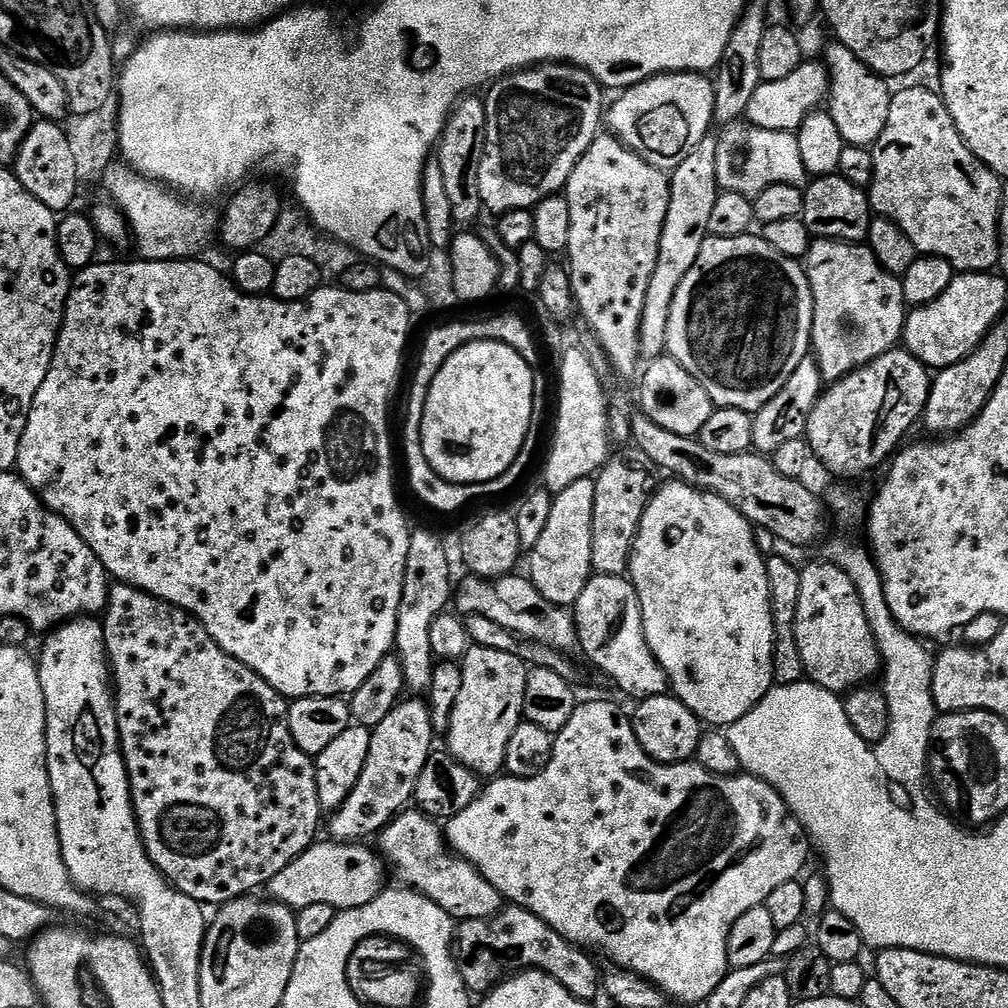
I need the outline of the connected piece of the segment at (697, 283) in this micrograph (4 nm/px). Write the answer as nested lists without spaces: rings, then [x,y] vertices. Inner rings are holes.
[[[759,235],[714,236],[701,243],[694,264],[674,290],[664,347],[667,355],[694,378],[716,408],[737,408],[749,414],[759,412],[776,395],[780,371],[789,367],[788,355],[796,336],[796,292],[787,274],[775,262],[772,247]]]

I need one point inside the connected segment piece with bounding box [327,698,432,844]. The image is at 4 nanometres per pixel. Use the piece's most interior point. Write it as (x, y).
(398, 747)

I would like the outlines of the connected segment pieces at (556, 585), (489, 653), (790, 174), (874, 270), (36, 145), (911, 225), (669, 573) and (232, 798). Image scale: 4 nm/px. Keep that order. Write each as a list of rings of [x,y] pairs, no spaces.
[[[585,478],[574,482],[570,486],[566,486],[565,489],[557,491],[555,495],[552,496],[552,505],[548,511],[548,517],[546,518],[545,525],[542,526],[541,533],[537,536],[537,542],[527,553],[528,572],[526,571],[526,579],[532,584],[533,590],[540,596],[540,599],[544,601],[545,605],[552,606],[552,604],[557,604],[558,607],[565,607],[564,609],[567,609],[569,606],[575,604],[576,595],[580,592],[580,587],[588,580],[590,575],[589,554],[591,552],[592,502],[595,489],[595,481],[590,478]]]
[[[469,647],[465,651],[462,659],[459,661],[458,669],[460,671],[460,688],[456,691],[456,698],[450,705],[450,711],[447,713],[448,716],[448,752],[453,761],[464,767],[468,768],[469,771],[476,773],[477,777],[480,778],[492,778],[497,775],[503,769],[504,766],[504,750],[506,748],[506,742],[508,741],[508,733],[510,731],[510,723],[508,724],[508,711],[514,708],[514,700],[512,704],[512,687],[517,687],[518,676],[516,680],[516,668],[512,665],[512,658],[514,658],[512,652],[503,652],[498,649],[486,649],[479,647]]]
[[[751,126],[738,127],[725,127],[721,131],[724,133],[715,137],[717,189],[751,198],[775,184],[799,185],[800,179],[805,179],[806,173],[793,133],[762,130]]]
[[[817,239],[809,243],[807,260],[808,288],[812,291],[812,348],[821,377],[828,382],[838,381],[874,358],[893,351],[901,339],[906,315],[899,279],[884,271],[871,252],[838,240]]]
[[[48,118],[41,119],[29,127],[14,157],[14,175],[20,186],[53,214],[60,214],[71,206],[78,187],[64,134],[65,129],[60,124],[58,126]]]
[[[904,88],[901,90],[901,92],[893,91],[888,102],[886,124],[880,134],[880,137],[876,139],[875,144],[871,145],[870,151],[872,153],[872,183],[868,185],[866,189],[866,195],[871,211],[875,213],[877,217],[892,221],[892,223],[896,225],[896,229],[898,229],[898,231],[911,242],[913,249],[915,249],[915,251],[919,253],[921,257],[945,260],[947,264],[949,264],[950,267],[953,268],[957,273],[983,272],[989,267],[987,264],[990,263],[991,260],[993,263],[994,257],[997,255],[998,252],[998,199],[996,200],[996,184],[998,185],[997,177],[993,176],[991,170],[989,168],[985,168],[984,165],[981,164],[980,161],[977,160],[976,157],[973,156],[972,153],[964,147],[963,140],[961,140],[960,135],[956,133],[956,128],[954,125],[952,125],[952,119],[950,119],[950,117],[948,116],[948,112],[944,108],[944,101],[940,99],[939,95],[937,95],[937,93],[933,91],[933,89],[932,92],[928,88]]]
[[[669,479],[660,489],[653,491],[648,497],[648,504],[641,514],[640,524],[636,527],[635,539],[631,544],[631,551],[626,567],[626,576],[630,581],[631,591],[640,599],[640,624],[644,645],[652,652],[652,657],[660,664],[660,668],[666,677],[667,687],[671,695],[682,701],[688,707],[697,720],[708,726],[727,726],[738,722],[751,710],[758,701],[770,690],[770,668],[768,663],[772,660],[772,616],[768,613],[770,605],[770,592],[766,587],[766,560],[756,553],[756,544],[752,541],[753,525],[746,518],[722,498],[712,493],[702,492],[697,488],[691,488],[688,484],[681,484],[678,480]]]
[[[116,582],[111,586],[113,588],[108,592],[108,604],[106,600],[102,608],[104,654],[108,661],[110,688],[114,693],[114,728],[116,724],[118,756],[124,765],[124,774],[128,781],[131,815],[134,817],[134,828],[138,833],[139,843],[152,867],[158,869],[160,875],[177,892],[182,893],[195,905],[221,906],[231,900],[247,897],[256,892],[255,888],[263,889],[272,881],[274,874],[282,874],[282,870],[286,870],[286,866],[290,866],[294,858],[302,855],[314,840],[314,836],[308,833],[310,796],[309,793],[308,796],[304,793],[304,780],[300,777],[299,770],[288,761],[288,756],[276,737],[276,712],[268,708],[268,700],[264,697],[266,685],[260,677],[254,675],[243,664],[239,664],[232,656],[209,646],[203,639],[200,641],[179,620],[181,617],[172,605],[128,584]]]

